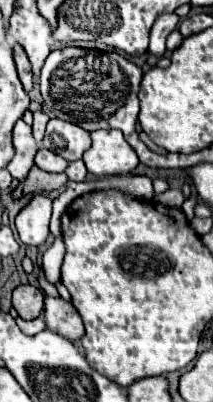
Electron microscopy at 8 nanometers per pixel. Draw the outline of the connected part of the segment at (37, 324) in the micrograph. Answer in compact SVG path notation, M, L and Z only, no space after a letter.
M42 316L40 318L32 318L32 320L22 320L22 318L16 318L16 324L24 330L24 334L36 334L36 332L42 332Z

